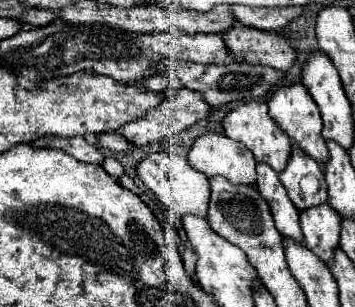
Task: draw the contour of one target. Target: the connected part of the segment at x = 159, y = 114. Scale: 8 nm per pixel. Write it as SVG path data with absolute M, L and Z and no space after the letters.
M182 88L178 92L174 92L174 90L166 90L166 92L168 92L168 98L156 110L150 110L144 118L126 124L124 128L118 130L118 134L128 138L130 142L134 142L136 146L144 146L144 144L164 140L164 138L168 138L172 134L180 134L182 130L190 128L192 124L196 124L200 120L206 120L212 114L212 106L208 106L208 102L204 102L204 96L196 94L194 90Z

